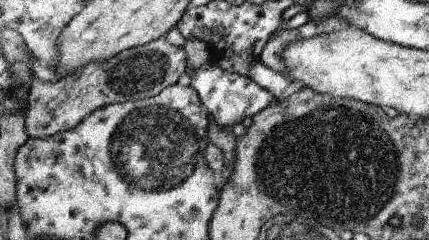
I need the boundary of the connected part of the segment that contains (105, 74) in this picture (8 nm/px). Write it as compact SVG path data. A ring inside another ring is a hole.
M165 37L145 45L129 48L102 63L89 63L84 70L66 75L57 82L44 82L35 76L30 82L27 110L25 110L25 125L28 137L31 139L47 139L51 136L76 128L83 120L88 119L96 111L114 103L139 101L158 96L165 88L175 85L179 76L186 72L187 56L183 47L175 47L167 42Z

